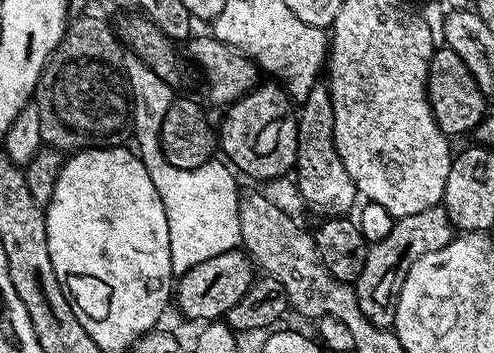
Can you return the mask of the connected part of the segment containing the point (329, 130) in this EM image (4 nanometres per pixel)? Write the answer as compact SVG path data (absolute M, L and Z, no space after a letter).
M316 83L313 91L306 93L302 100L303 109L301 105L297 113L299 142L293 170L293 177L299 180L299 193L313 208L320 209L323 215L350 214L351 204L357 198L357 190L353 179L349 179L349 171L345 171L345 163L341 163L341 155L335 146L333 107L328 86Z

